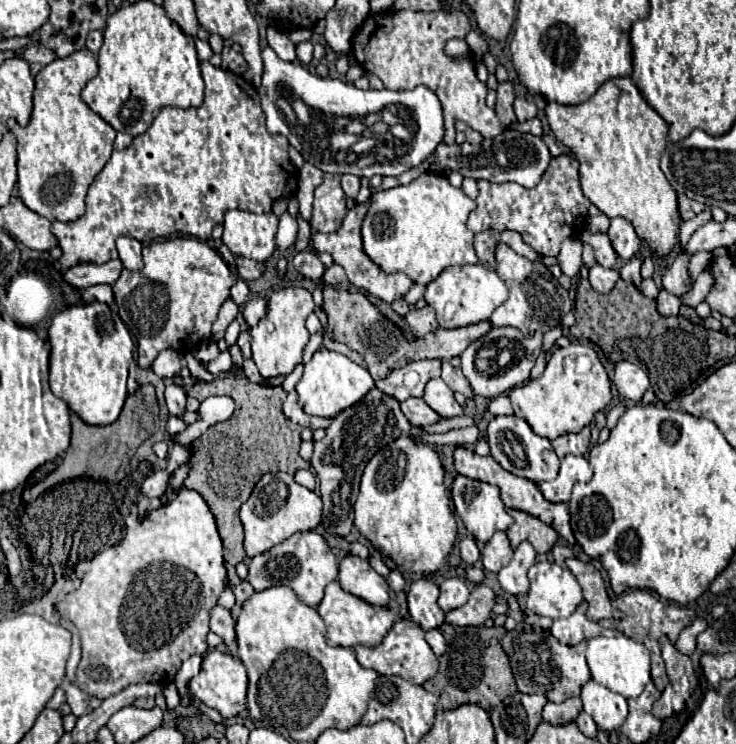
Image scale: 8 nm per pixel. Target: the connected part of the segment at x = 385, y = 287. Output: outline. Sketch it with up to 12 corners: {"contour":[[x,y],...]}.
{"contour":[[370,202],[356,204],[344,224],[316,232],[348,280],[384,302],[412,288],[404,272],[384,274],[364,252],[360,226]]}

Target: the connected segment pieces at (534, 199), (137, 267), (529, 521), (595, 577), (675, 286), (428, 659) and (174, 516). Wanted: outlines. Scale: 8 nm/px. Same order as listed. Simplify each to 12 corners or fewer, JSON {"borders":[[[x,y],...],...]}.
{"borders":[[[578,160],[534,188],[478,180],[472,232],[516,230],[542,256],[588,220]],[[120,236],[116,250],[122,266],[142,270],[142,244]],[[507,509],[514,519],[508,528],[516,548],[528,540],[546,554],[558,540],[554,528],[520,510]],[[566,560],[588,602],[588,620],[612,618],[602,574],[590,562]],[[680,254],[664,272],[664,288],[676,296],[690,290],[688,256]],[[400,618],[376,648],[356,646],[378,674],[424,684],[438,658],[424,632]],[[196,490],[100,552],[56,610],[106,700],[208,650],[228,586]]]}

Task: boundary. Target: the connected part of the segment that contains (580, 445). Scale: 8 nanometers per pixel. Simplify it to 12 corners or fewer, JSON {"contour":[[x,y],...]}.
{"contour":[[591,430],[566,434],[552,444],[558,458],[566,454],[586,454]]}

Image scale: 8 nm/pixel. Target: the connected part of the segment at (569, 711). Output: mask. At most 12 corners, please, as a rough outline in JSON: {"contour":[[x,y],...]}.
{"contour":[[580,698],[562,704],[548,702],[542,720],[570,724],[582,710]]}

